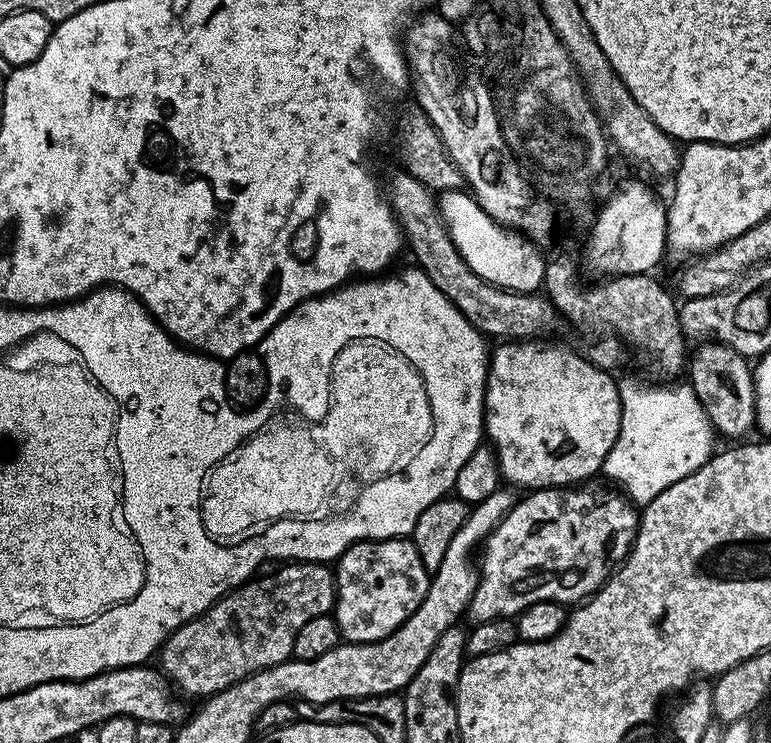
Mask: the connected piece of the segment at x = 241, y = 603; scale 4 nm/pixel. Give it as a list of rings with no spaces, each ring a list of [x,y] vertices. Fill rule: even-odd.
[[[288,562],[277,568],[280,569],[276,572],[276,580],[264,580],[261,584],[249,582],[221,596],[195,620],[187,620],[168,635],[158,649],[158,668],[177,693],[207,698],[258,670],[284,663],[292,656],[294,637],[299,628],[310,622],[310,618],[327,616],[335,609],[336,574],[327,563]]]

